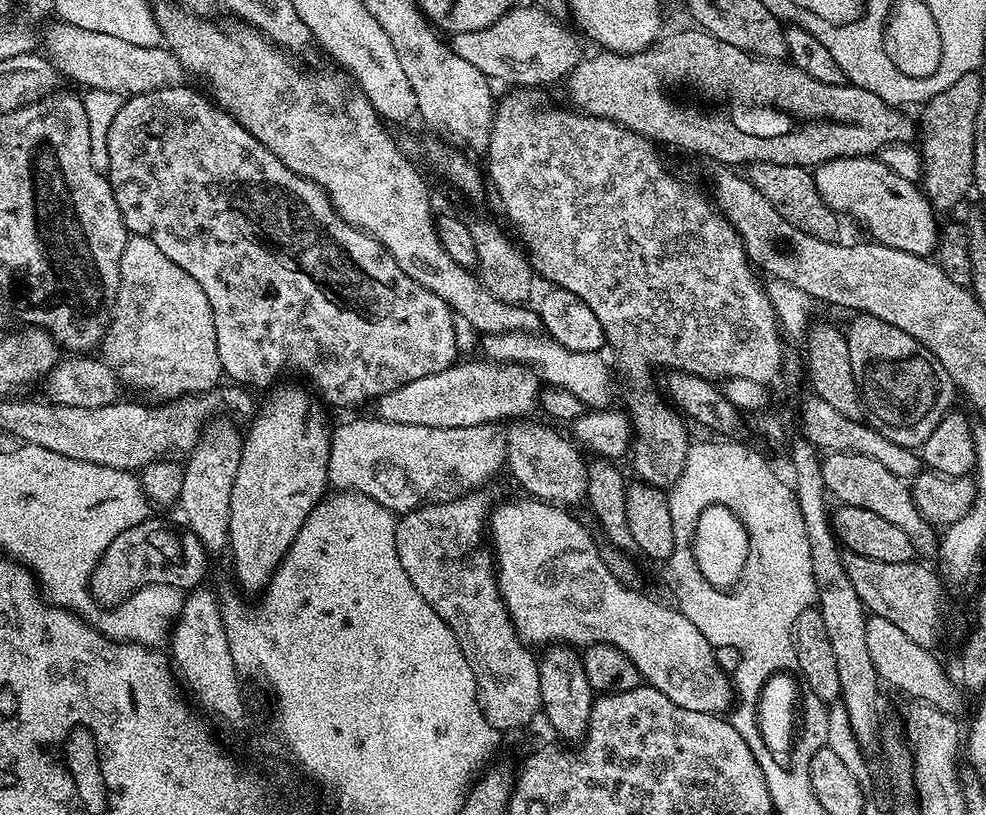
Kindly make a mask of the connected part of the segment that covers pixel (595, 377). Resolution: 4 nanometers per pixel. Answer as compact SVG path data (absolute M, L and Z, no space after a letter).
M504 332L487 334L482 339L483 354L496 363L515 362L535 369L540 378L551 387L565 388L583 404L597 410L607 409L612 398L612 372L600 352L574 352L549 337L531 332Z

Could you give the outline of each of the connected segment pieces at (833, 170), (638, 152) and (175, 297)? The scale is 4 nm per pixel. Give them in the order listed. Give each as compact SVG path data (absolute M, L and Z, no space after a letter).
M839 156L836 160L828 160L816 165L814 169L818 194L826 201L829 208L841 217L853 216L873 241L894 250L902 250L908 254L929 257L939 243L940 222L935 209L924 195L919 183L912 183L901 175L890 170L880 158L872 156Z
M513 87L505 92L508 93L501 100L499 97L492 114L492 133L486 149L487 179L496 183L496 192L500 195L500 204L504 207L508 220L516 227L517 234L524 239L523 247L533 271L548 280L549 285L576 294L593 310L598 322L603 326L604 339L609 349L614 350L623 374L634 384L644 383L651 376L652 368L662 367L664 370L685 372L711 382L746 378L766 386L775 377L778 378L783 371L785 351L784 347L782 348L783 339L773 306L769 302L767 291L754 276L755 271L745 254L740 235L723 213L717 211L713 201L707 195L704 197L702 193L695 192L690 185L683 184L678 177L671 176L667 166L660 161L660 156L656 153L657 145L647 136L640 136L629 128L597 116L577 114L567 107L548 108L548 100L539 88Z
M154 242L148 244L132 244L120 259L120 293L116 296L116 306L108 325L108 333L100 343L99 355L104 363L116 372L126 385L145 388L160 400L171 402L184 396L208 394L219 380L222 380L222 369L218 358L218 338L214 314L210 310L210 302L206 294L202 294L202 286L182 270L162 250L156 252L158 246L152 248Z

